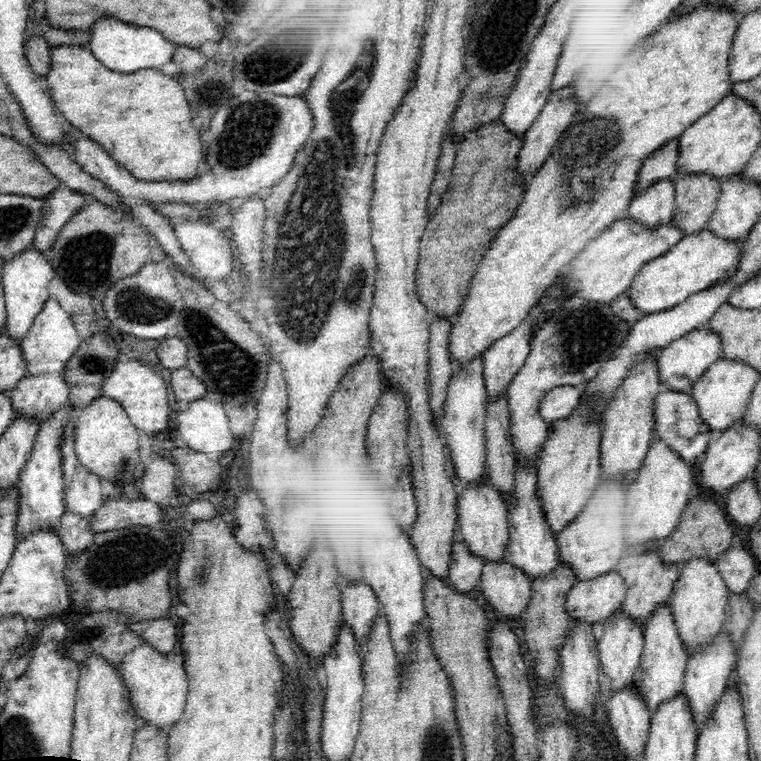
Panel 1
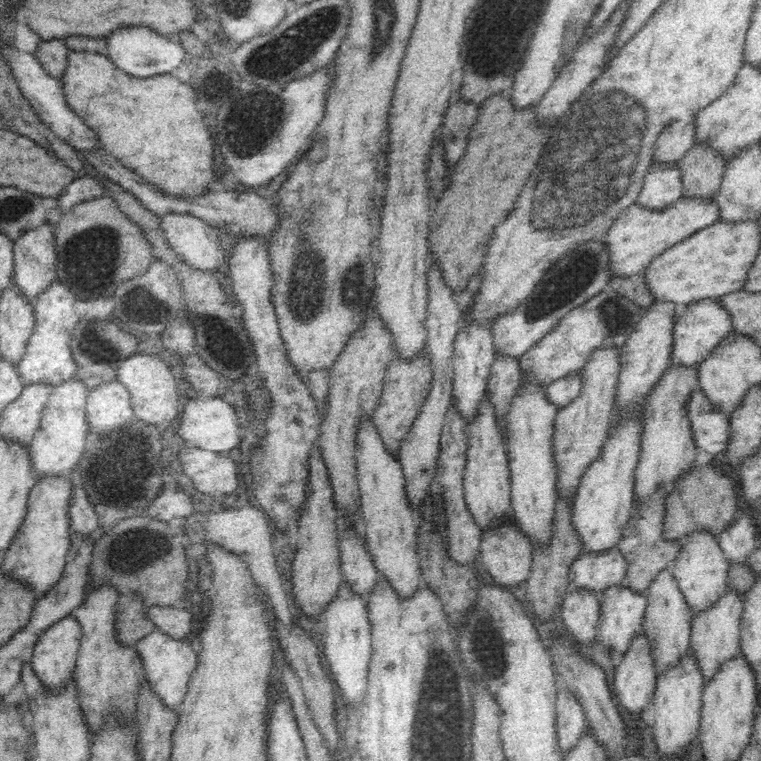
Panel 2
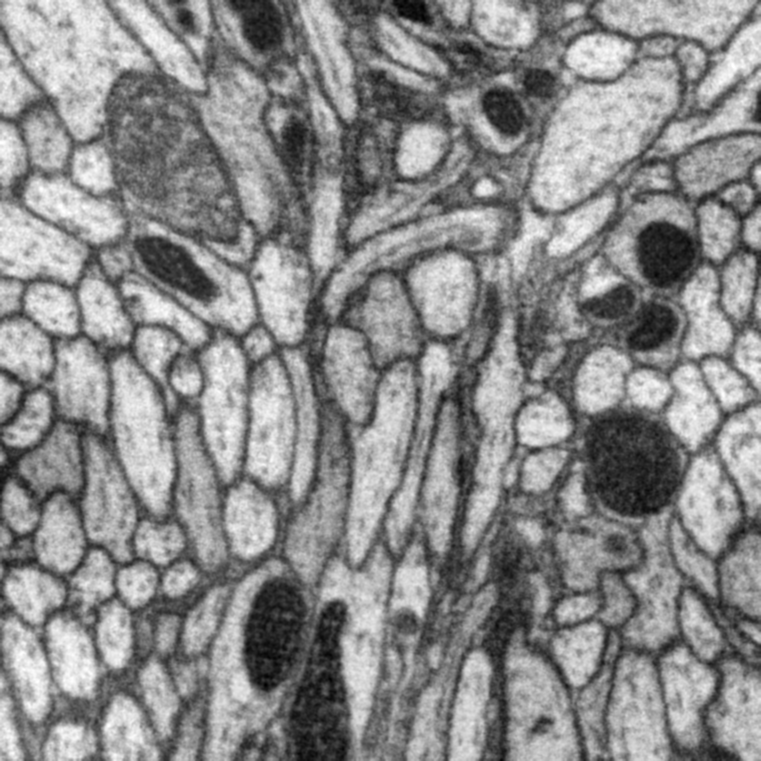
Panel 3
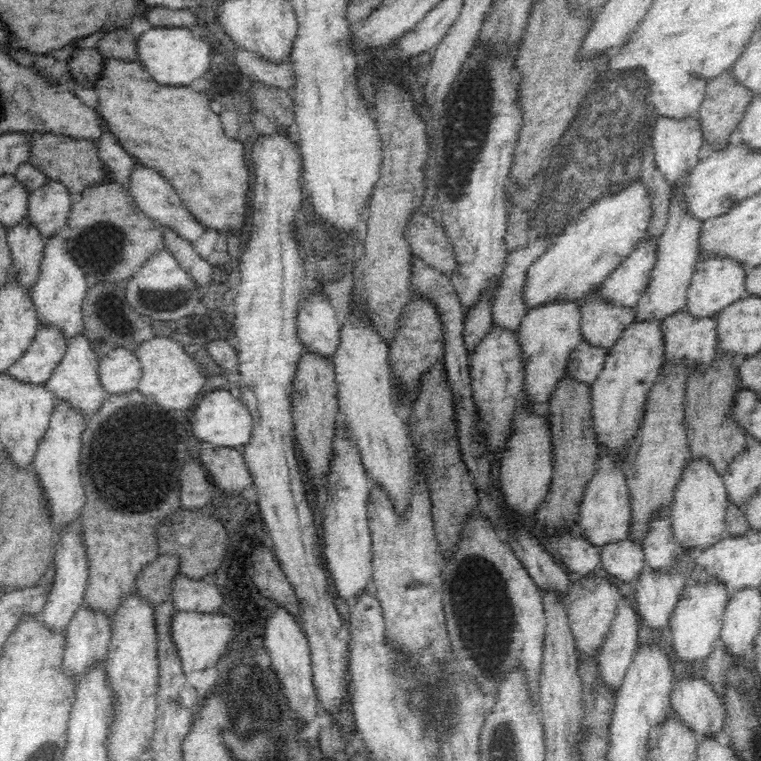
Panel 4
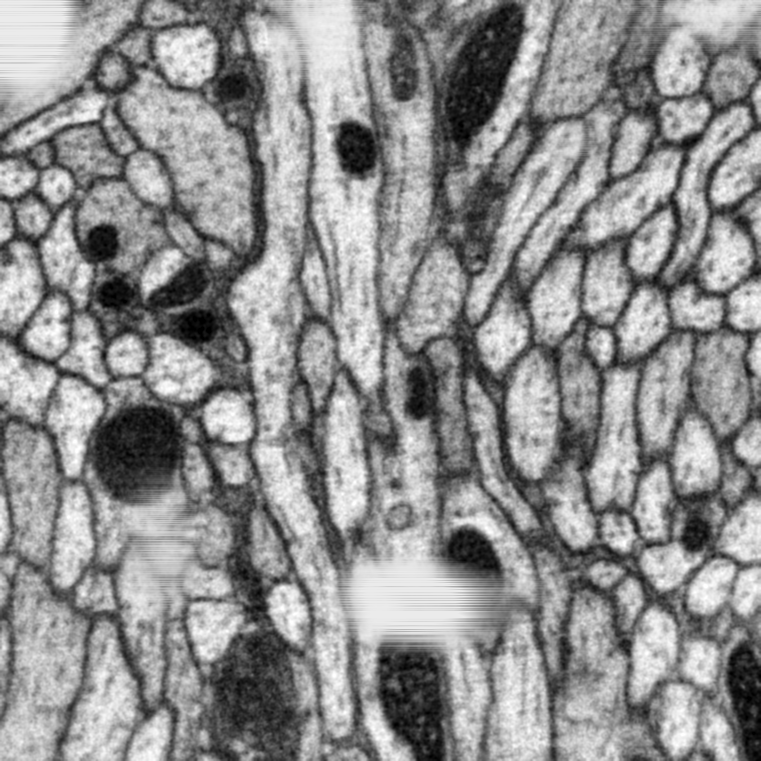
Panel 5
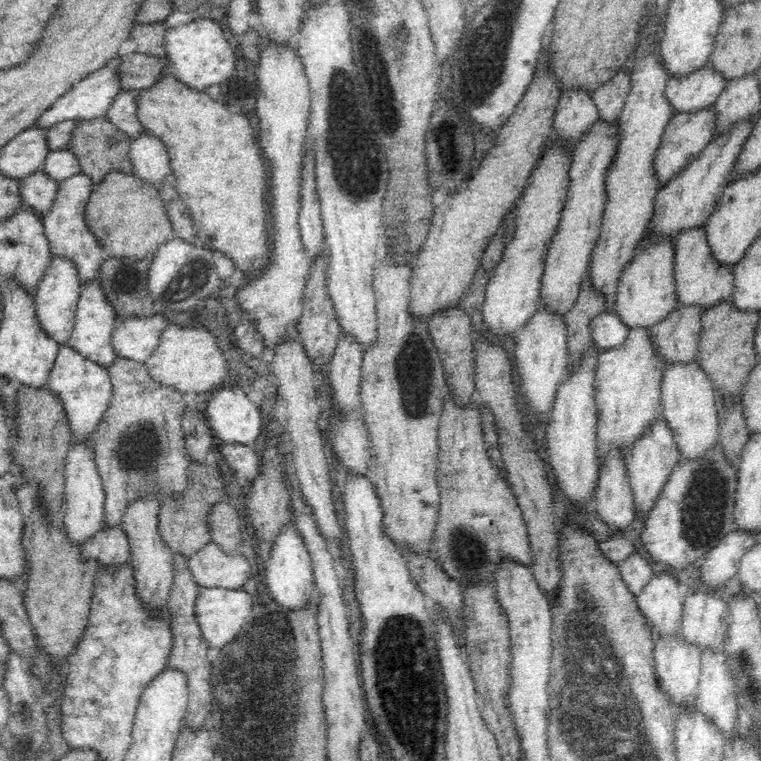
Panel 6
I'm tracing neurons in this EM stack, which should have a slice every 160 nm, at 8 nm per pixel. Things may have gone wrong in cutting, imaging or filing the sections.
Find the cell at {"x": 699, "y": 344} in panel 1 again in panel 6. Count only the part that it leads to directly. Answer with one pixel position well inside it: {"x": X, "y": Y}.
{"x": 744, "y": 208}

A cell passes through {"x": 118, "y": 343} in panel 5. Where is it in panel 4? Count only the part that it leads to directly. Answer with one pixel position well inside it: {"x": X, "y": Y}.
{"x": 120, "y": 369}

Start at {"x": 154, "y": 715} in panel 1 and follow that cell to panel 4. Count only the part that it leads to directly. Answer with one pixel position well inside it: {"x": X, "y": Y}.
{"x": 202, "y": 637}

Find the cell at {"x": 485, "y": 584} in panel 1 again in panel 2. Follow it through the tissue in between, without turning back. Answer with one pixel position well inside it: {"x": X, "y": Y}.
{"x": 506, "y": 552}

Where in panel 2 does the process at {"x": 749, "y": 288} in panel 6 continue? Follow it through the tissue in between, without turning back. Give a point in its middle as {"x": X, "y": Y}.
{"x": 739, "y": 363}

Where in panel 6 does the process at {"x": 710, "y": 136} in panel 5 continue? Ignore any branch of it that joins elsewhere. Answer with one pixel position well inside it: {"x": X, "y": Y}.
{"x": 743, "y": 95}

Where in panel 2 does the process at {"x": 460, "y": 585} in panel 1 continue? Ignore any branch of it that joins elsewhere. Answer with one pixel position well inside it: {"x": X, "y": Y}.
{"x": 464, "y": 535}

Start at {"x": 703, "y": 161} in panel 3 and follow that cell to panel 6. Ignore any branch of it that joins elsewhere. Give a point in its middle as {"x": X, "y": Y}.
{"x": 102, "y": 149}

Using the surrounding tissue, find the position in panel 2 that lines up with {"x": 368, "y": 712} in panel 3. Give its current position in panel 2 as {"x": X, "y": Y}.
{"x": 392, "y": 712}

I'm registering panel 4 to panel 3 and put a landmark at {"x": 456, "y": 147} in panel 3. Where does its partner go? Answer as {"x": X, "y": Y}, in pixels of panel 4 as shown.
{"x": 304, "y": 147}

